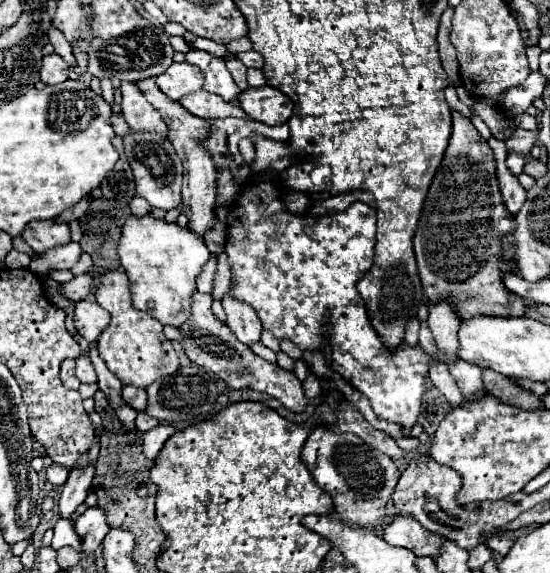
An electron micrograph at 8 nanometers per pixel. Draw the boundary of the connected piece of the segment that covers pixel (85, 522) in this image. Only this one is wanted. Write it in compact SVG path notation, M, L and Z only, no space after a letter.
M88 507L74 521L74 531L80 537L82 551L86 555L92 555L100 547L106 533L110 531L110 527L106 523L106 513L100 507Z

